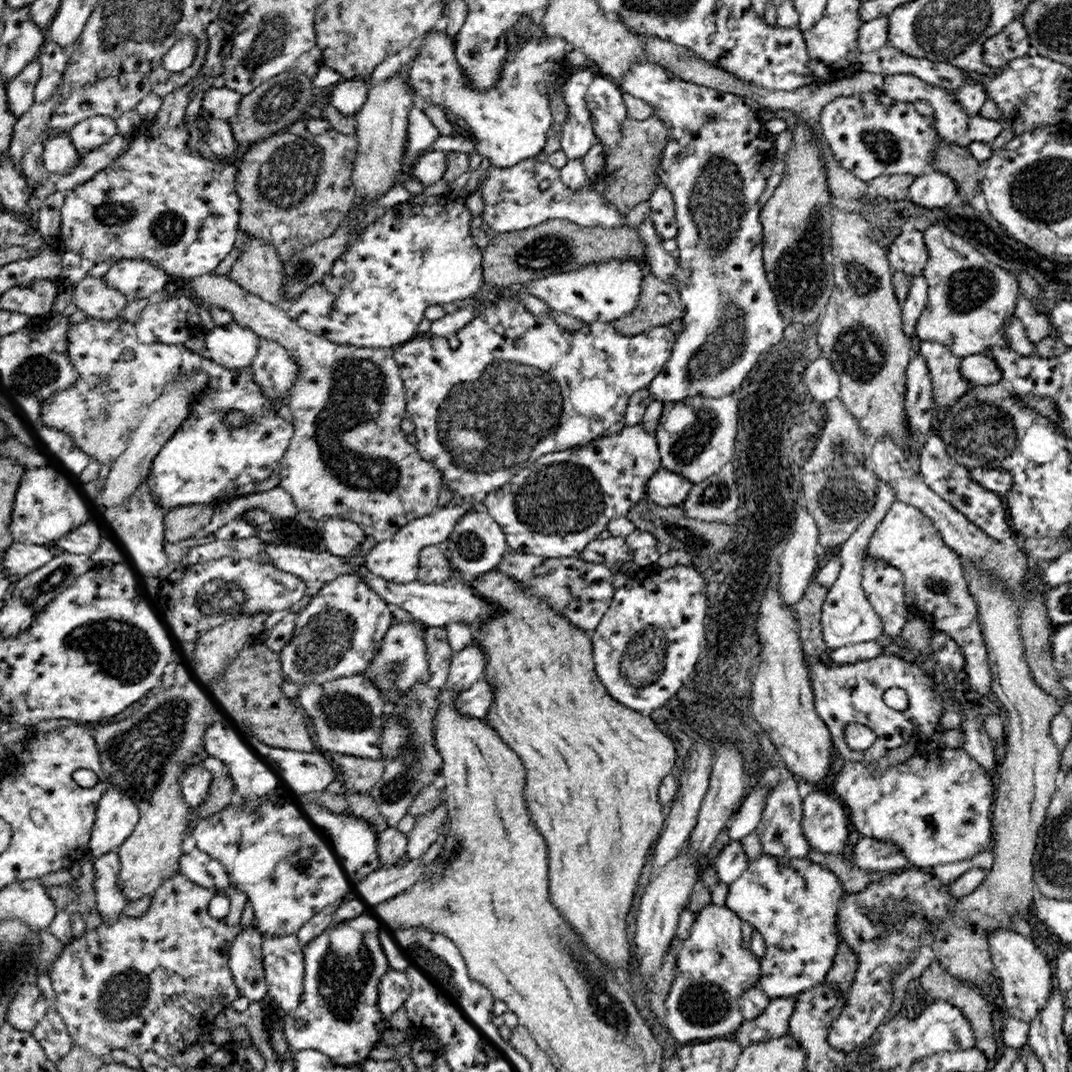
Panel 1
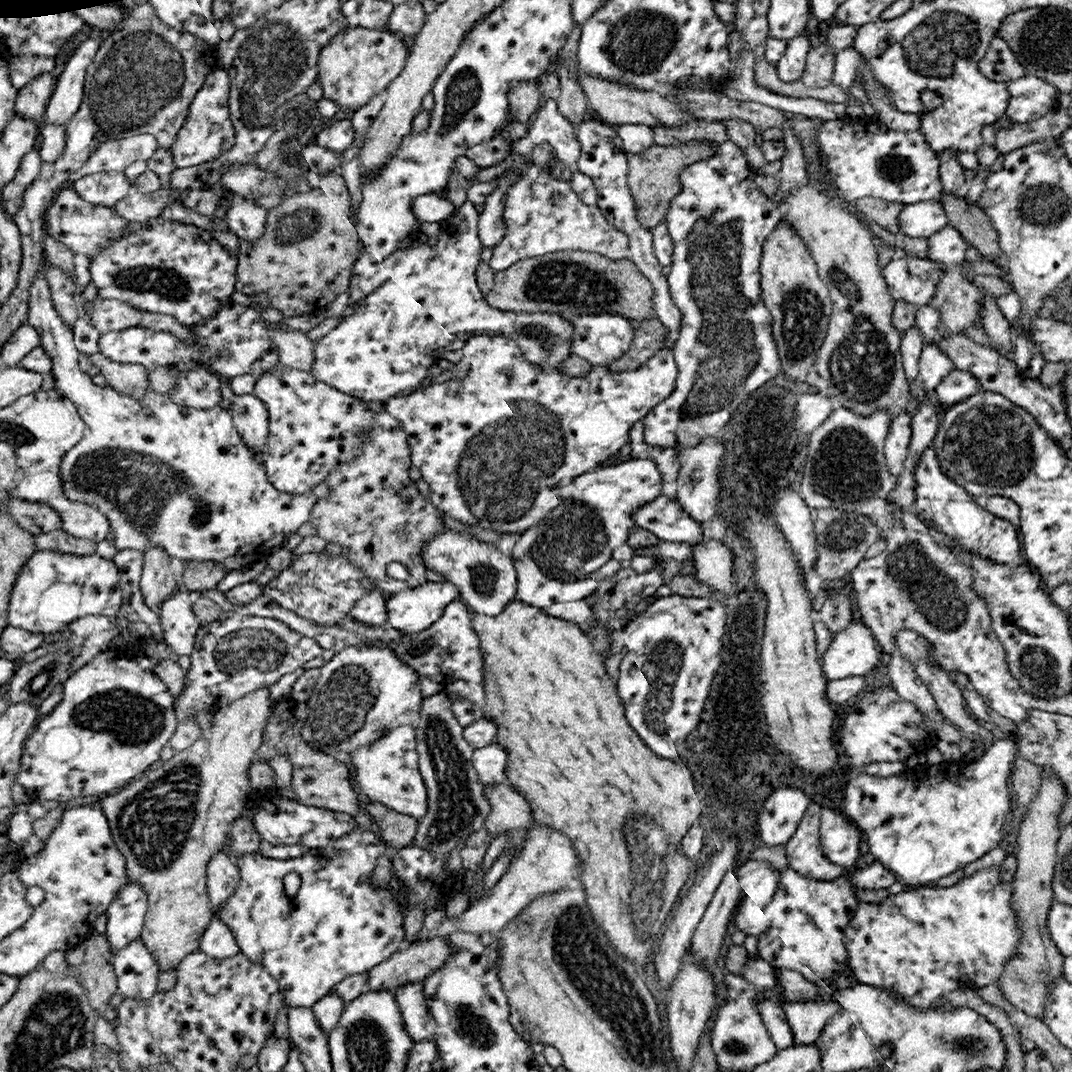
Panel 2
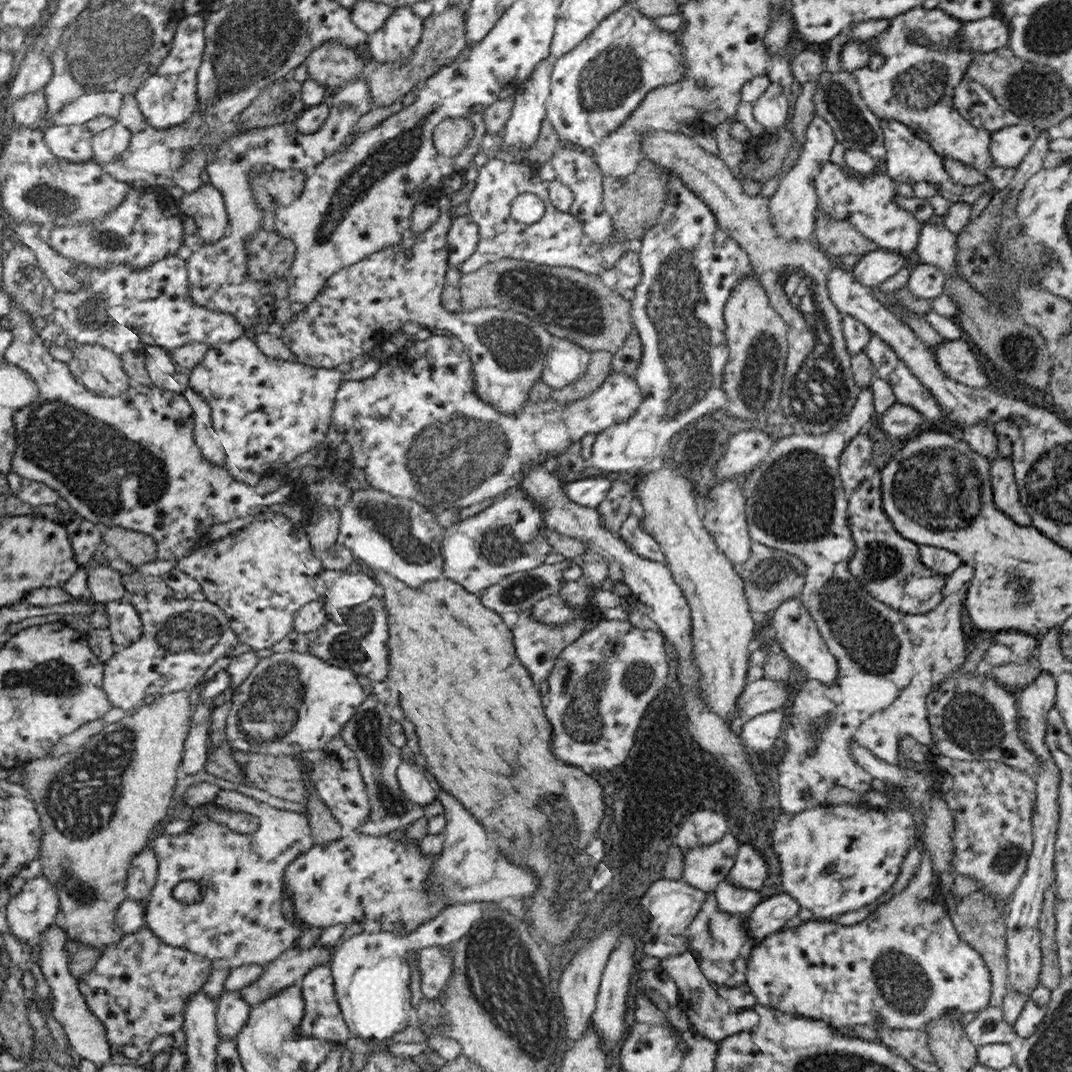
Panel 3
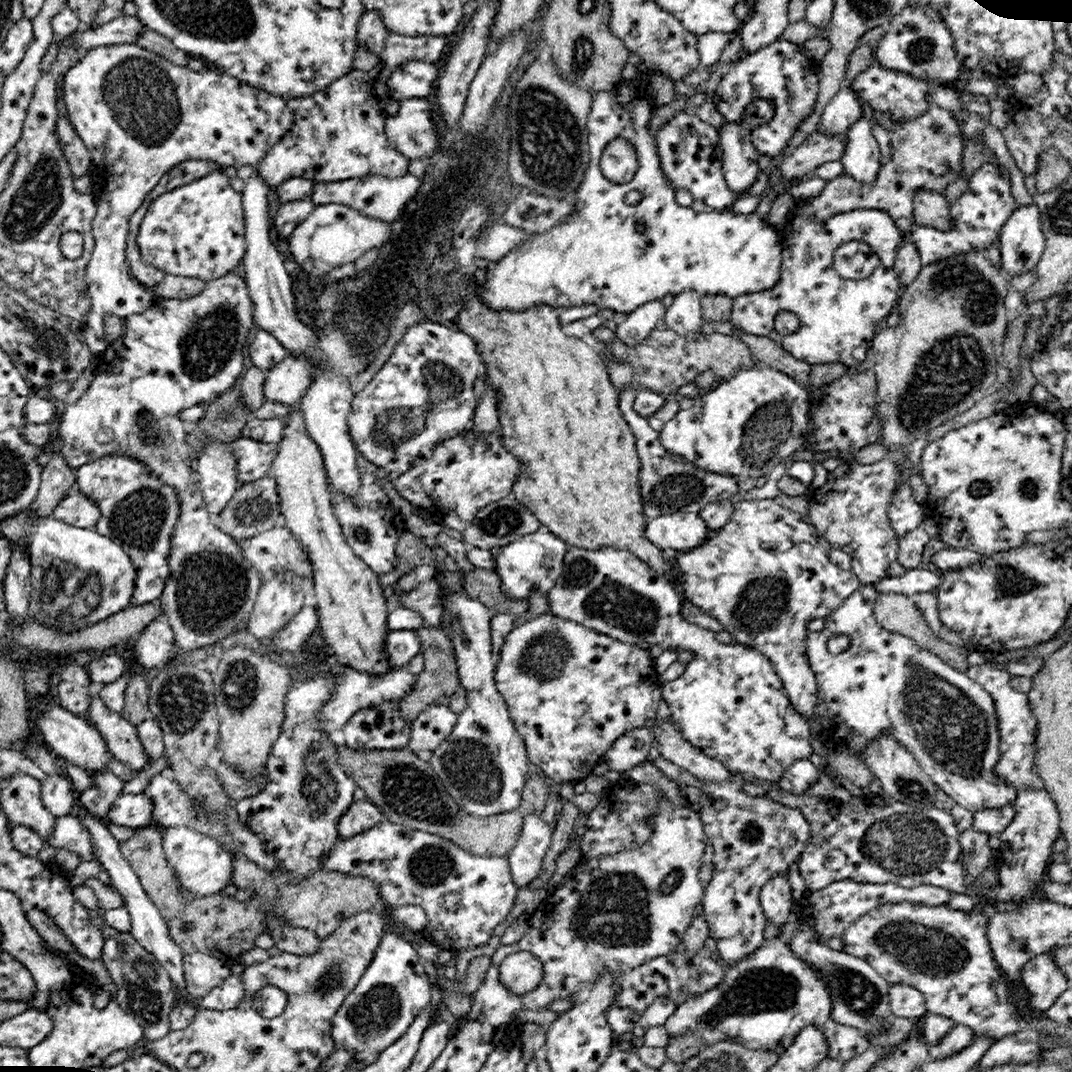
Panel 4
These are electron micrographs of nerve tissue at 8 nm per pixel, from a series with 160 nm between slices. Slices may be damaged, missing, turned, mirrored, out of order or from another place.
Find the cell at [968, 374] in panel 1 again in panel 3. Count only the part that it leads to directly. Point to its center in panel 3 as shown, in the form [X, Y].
[900, 421]

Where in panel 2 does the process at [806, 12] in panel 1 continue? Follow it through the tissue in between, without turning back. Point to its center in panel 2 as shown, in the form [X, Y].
[790, 68]

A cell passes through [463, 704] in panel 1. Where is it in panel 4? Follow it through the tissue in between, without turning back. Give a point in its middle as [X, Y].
[632, 330]

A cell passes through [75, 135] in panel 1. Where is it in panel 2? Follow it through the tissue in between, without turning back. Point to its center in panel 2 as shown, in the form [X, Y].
[109, 189]

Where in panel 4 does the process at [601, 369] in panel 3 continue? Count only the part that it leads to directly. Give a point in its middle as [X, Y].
[434, 685]

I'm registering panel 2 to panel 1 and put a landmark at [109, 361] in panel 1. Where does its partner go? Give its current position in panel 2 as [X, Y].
[127, 419]

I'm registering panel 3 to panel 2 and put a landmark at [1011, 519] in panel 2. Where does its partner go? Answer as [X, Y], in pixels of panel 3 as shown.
[951, 563]

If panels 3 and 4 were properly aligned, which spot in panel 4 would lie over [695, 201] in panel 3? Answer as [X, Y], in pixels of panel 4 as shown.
[290, 894]

